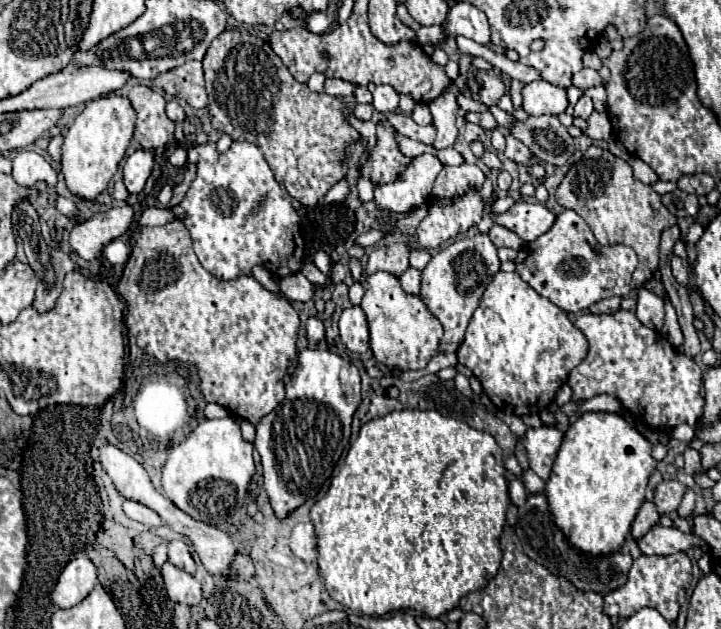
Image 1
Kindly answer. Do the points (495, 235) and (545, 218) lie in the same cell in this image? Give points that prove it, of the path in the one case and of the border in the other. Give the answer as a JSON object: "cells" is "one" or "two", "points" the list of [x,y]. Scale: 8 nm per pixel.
{"cells":"two","points":[[494,224],[500,224],[500,226],[505,226],[508,230],[512,230],[525,243]]}

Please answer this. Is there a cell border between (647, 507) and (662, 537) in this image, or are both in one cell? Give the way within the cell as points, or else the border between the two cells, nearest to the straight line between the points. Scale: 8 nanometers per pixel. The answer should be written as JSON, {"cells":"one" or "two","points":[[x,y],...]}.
{"cells":"two","points":[[637,541],[644,538],[644,536],[646,536],[646,534],[648,534],[650,530],[653,530],[654,526],[657,526],[660,523]]}

